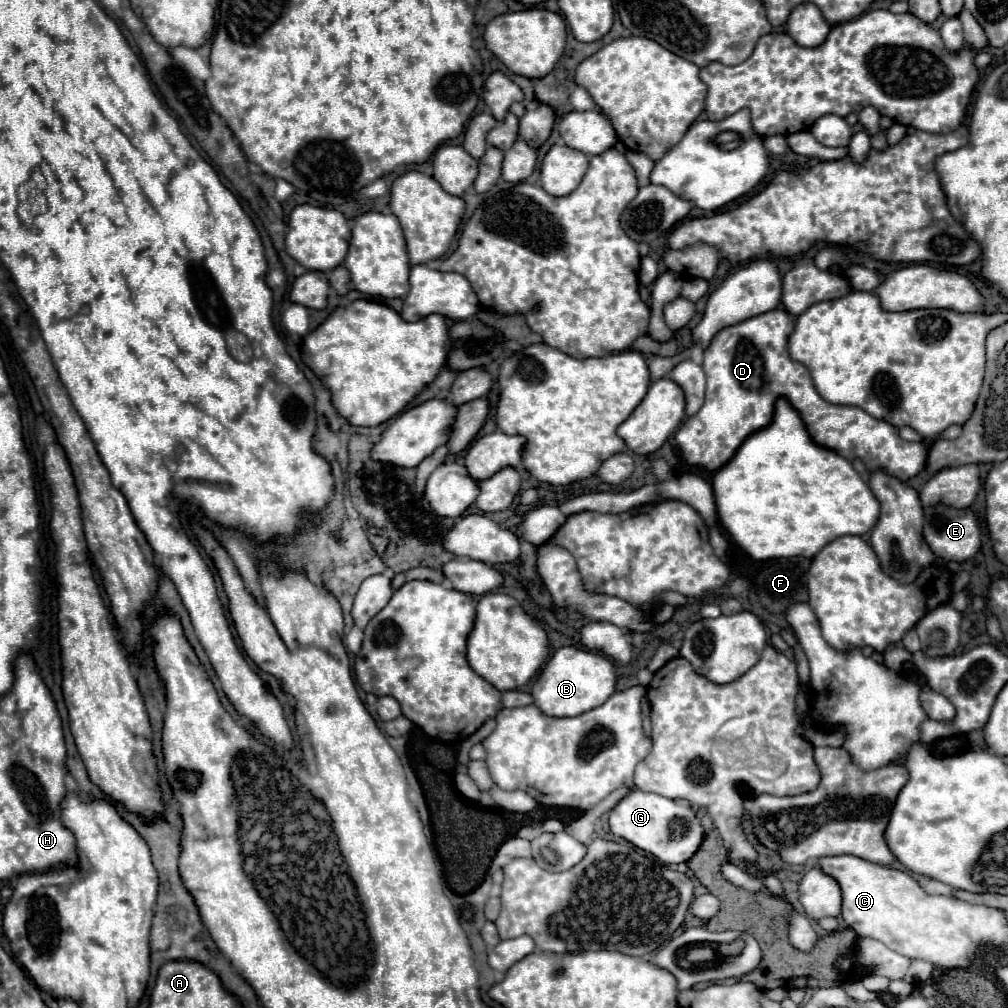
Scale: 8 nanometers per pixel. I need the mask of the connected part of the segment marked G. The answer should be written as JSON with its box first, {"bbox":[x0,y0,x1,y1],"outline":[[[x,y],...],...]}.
{"bbox":[610,790,704,864],"outline":[[[632,790],[628,792],[612,810],[610,810],[610,832],[634,844],[636,848],[650,852],[662,864],[680,864],[688,862],[702,844],[704,828],[696,814],[696,806],[678,802],[656,792]]]}

